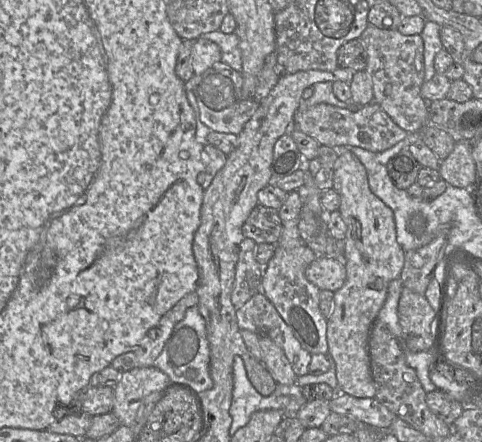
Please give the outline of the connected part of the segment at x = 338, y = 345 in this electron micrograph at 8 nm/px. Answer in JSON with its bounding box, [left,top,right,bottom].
[327,147,404,398]

